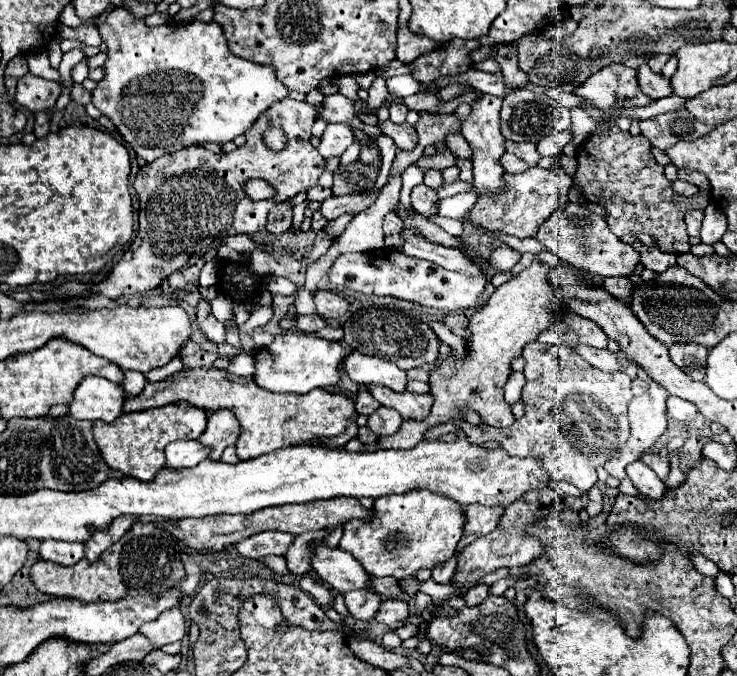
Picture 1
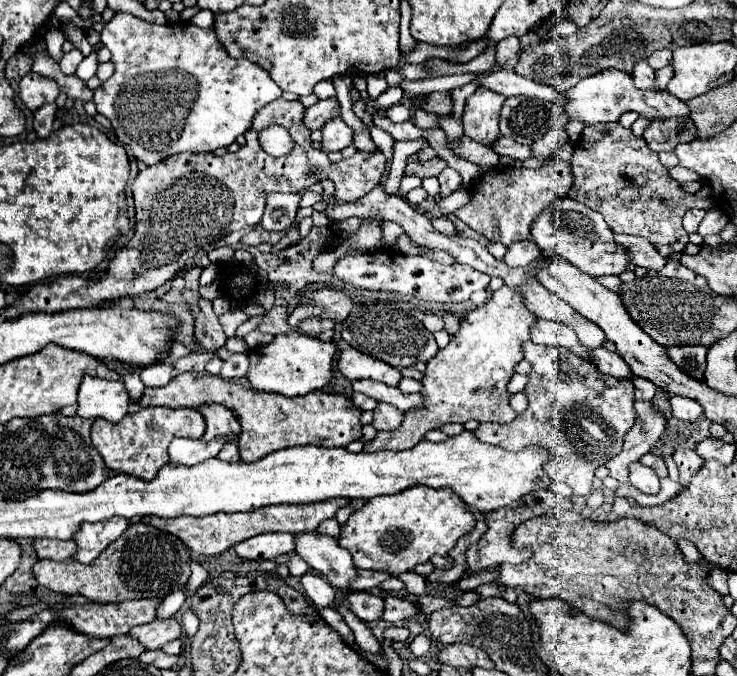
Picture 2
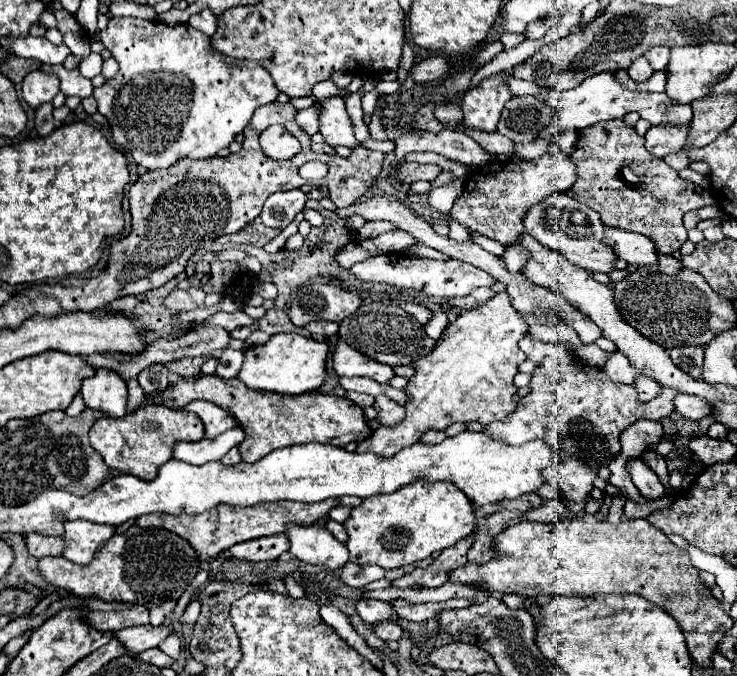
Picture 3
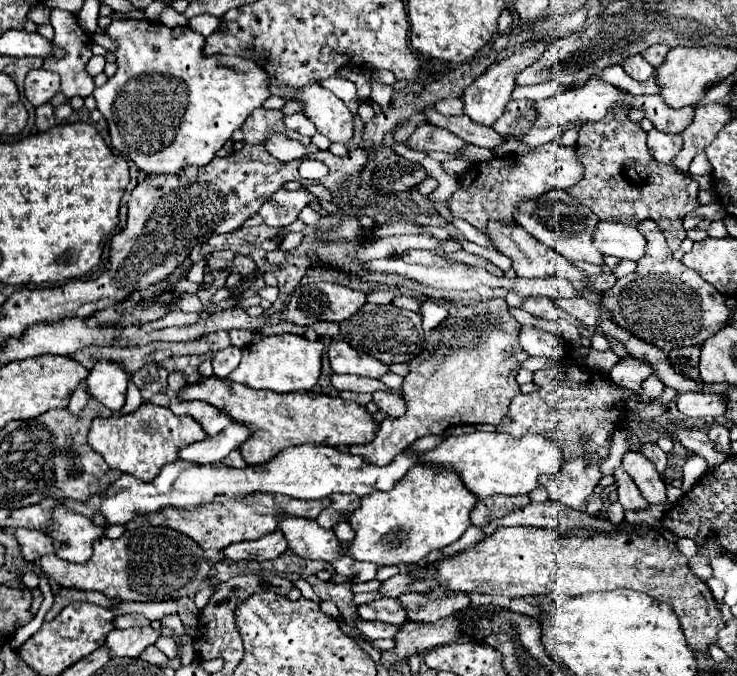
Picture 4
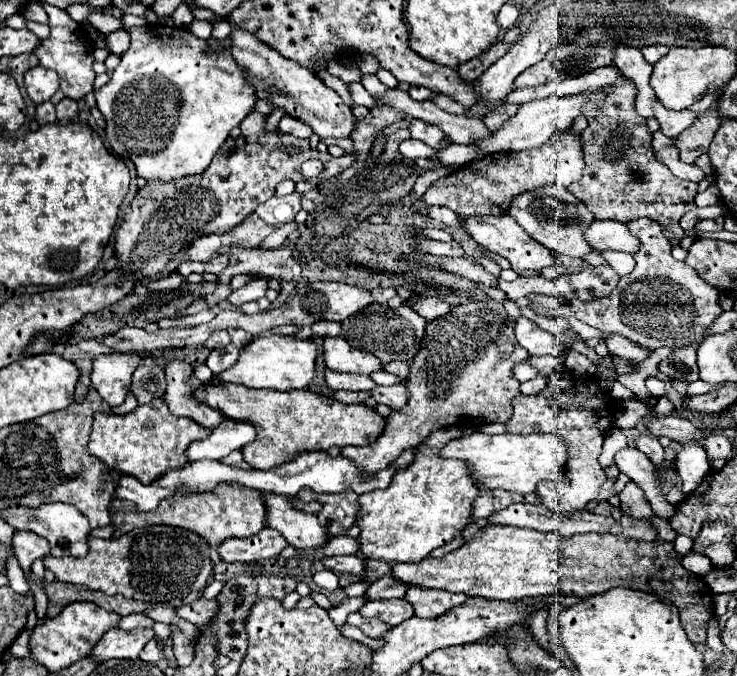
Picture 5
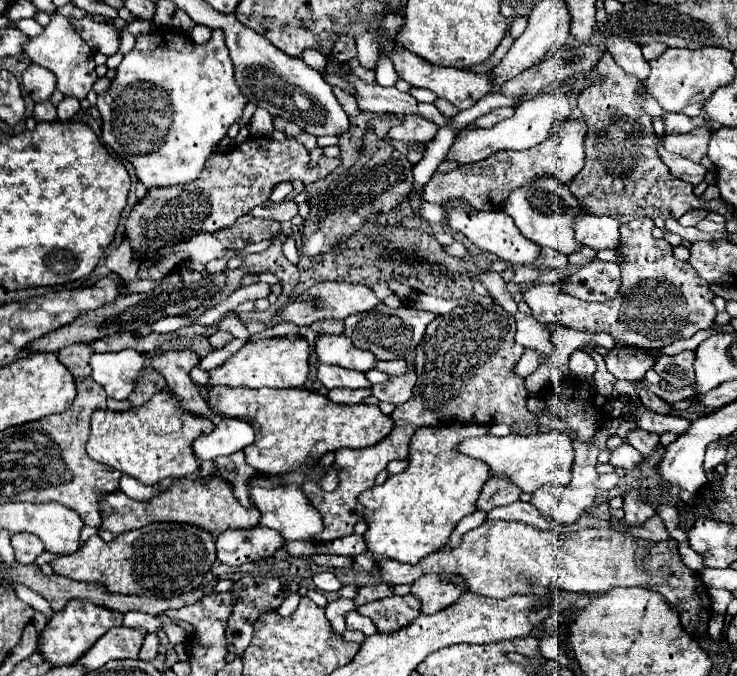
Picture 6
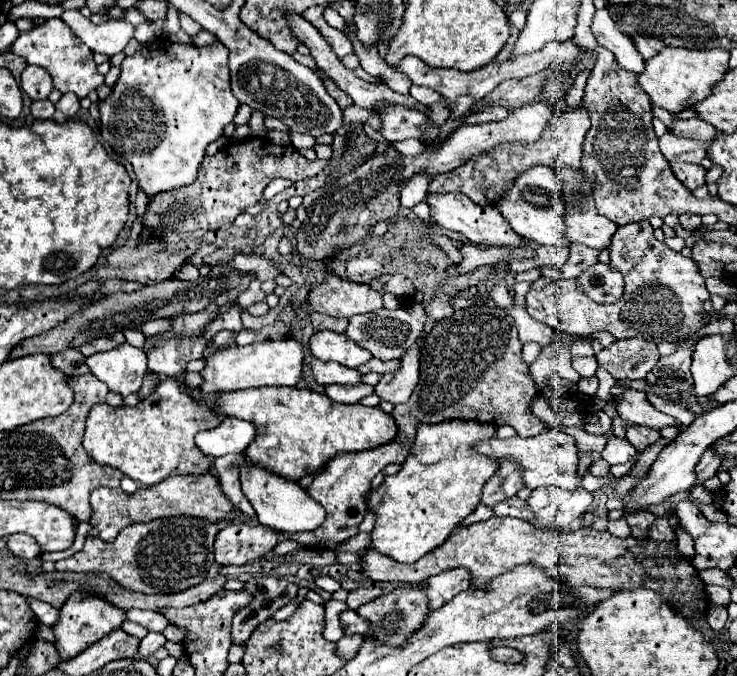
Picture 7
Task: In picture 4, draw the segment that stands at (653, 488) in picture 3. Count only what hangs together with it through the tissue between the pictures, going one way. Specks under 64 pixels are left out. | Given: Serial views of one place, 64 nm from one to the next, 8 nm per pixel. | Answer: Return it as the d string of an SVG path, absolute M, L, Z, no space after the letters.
M626 452L622 458L622 466L650 504L666 502L666 486L660 474L652 468L652 464L648 464L648 460L644 460L644 456L640 456L640 452Z

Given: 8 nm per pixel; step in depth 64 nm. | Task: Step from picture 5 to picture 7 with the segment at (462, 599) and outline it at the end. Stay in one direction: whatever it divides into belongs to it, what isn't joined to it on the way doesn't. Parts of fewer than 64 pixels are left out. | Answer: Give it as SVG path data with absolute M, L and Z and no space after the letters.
M456 568L448 570L448 572L440 572L436 576L430 576L422 584L422 590L428 596L430 610L442 608L444 604L448 604L448 600L452 600L456 594L460 594L468 588L470 588L468 570L456 570Z

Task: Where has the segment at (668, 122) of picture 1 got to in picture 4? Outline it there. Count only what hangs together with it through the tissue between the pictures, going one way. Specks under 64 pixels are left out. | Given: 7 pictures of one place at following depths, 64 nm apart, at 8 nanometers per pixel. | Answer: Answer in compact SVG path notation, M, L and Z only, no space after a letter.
M656 128L648 132L648 148L658 162L672 164L672 158L682 148L682 134L666 134Z

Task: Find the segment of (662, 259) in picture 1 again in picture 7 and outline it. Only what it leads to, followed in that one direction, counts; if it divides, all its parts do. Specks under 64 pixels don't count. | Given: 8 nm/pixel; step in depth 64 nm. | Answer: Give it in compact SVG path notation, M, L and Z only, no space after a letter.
M558 168L556 174L564 184L564 202L568 204L564 220L564 232L568 232L568 240L596 250L608 248L618 226L610 218L596 212L594 200L590 196L582 196L582 192L590 192L582 172L568 172L568 168Z

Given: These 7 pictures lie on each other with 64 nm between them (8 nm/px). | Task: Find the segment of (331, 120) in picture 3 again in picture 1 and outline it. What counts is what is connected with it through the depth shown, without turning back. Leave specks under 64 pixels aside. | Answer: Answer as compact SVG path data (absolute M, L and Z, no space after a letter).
M328 124L328 128L324 130L322 138L320 138L320 146L318 146L318 154L324 160L330 158L340 158L342 152L354 142L352 132L346 128L346 124Z

